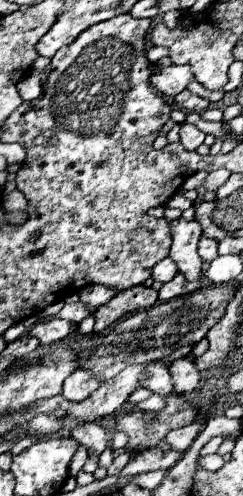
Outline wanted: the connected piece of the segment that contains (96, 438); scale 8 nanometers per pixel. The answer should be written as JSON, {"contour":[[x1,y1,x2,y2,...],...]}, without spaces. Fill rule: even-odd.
{"contour":[[84,423,82,427,72,429,70,435,78,443,82,443,92,457,98,457,102,453,102,449,108,445,106,431,98,423]]}

